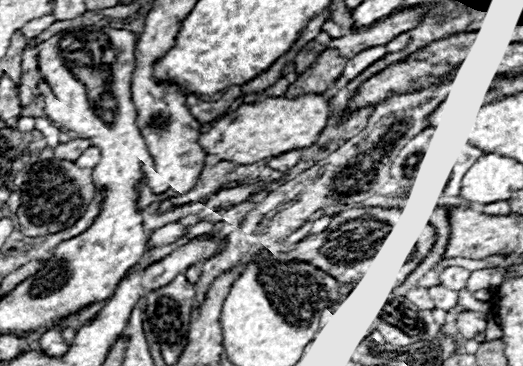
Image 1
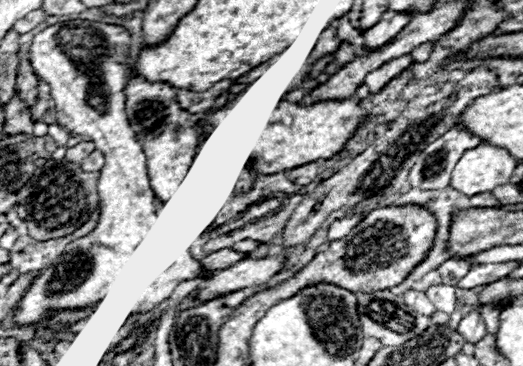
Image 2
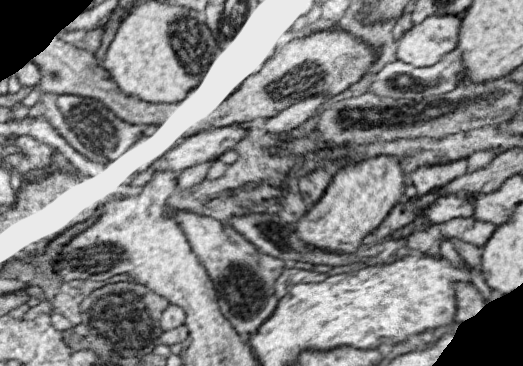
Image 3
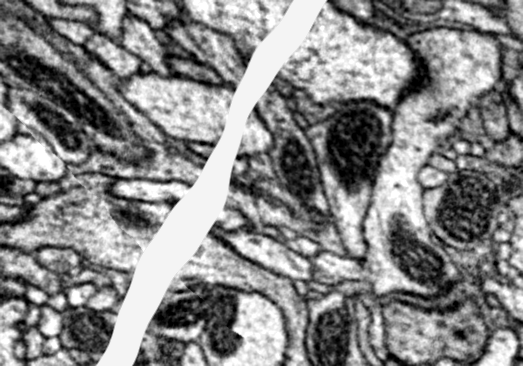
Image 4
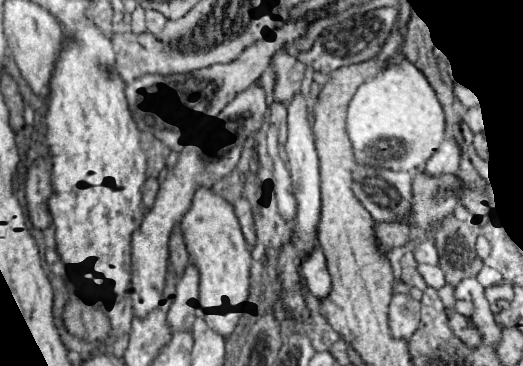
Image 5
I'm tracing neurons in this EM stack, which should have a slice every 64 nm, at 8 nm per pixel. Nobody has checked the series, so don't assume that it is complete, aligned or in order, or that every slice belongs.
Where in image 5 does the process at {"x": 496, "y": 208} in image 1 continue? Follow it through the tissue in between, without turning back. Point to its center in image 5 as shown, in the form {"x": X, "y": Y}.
{"x": 339, "y": 349}

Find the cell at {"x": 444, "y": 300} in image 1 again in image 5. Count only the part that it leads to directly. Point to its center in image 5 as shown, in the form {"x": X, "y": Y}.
{"x": 433, "y": 276}

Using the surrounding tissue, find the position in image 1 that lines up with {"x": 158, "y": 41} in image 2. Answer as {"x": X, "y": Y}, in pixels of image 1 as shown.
{"x": 159, "y": 46}

